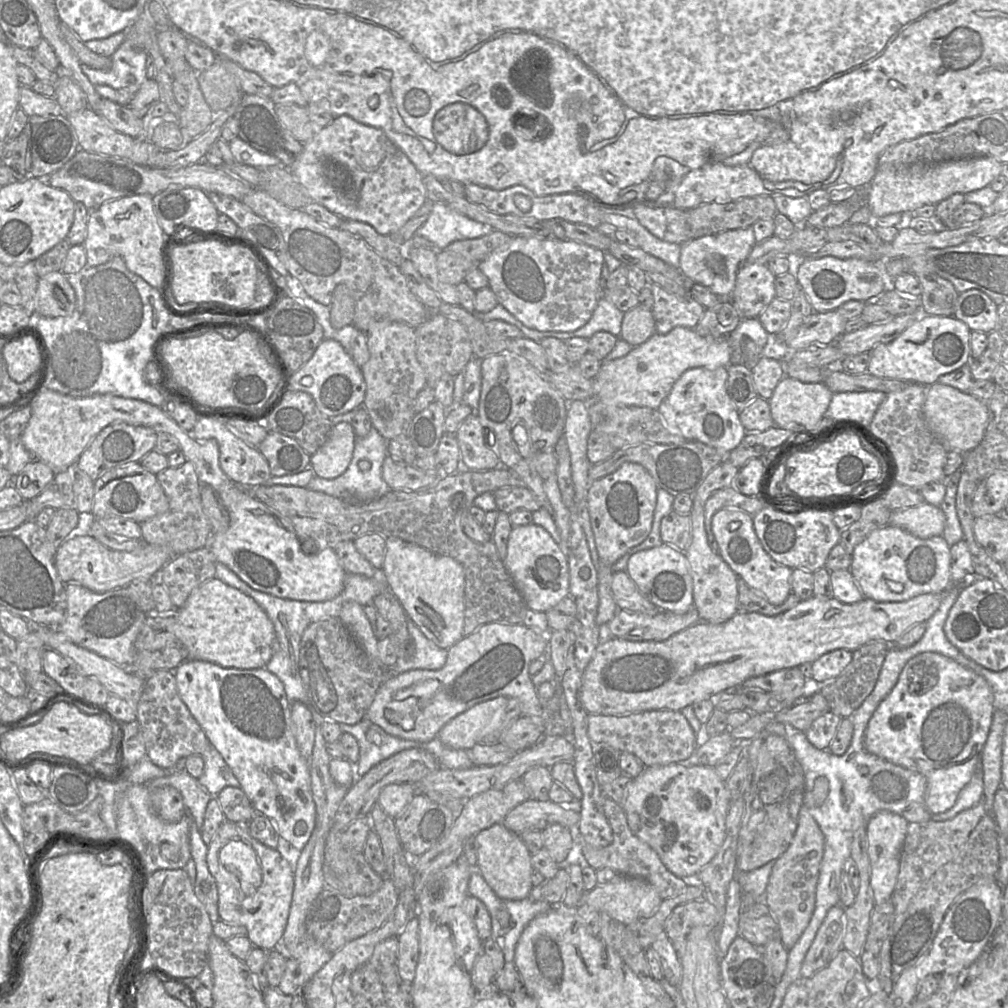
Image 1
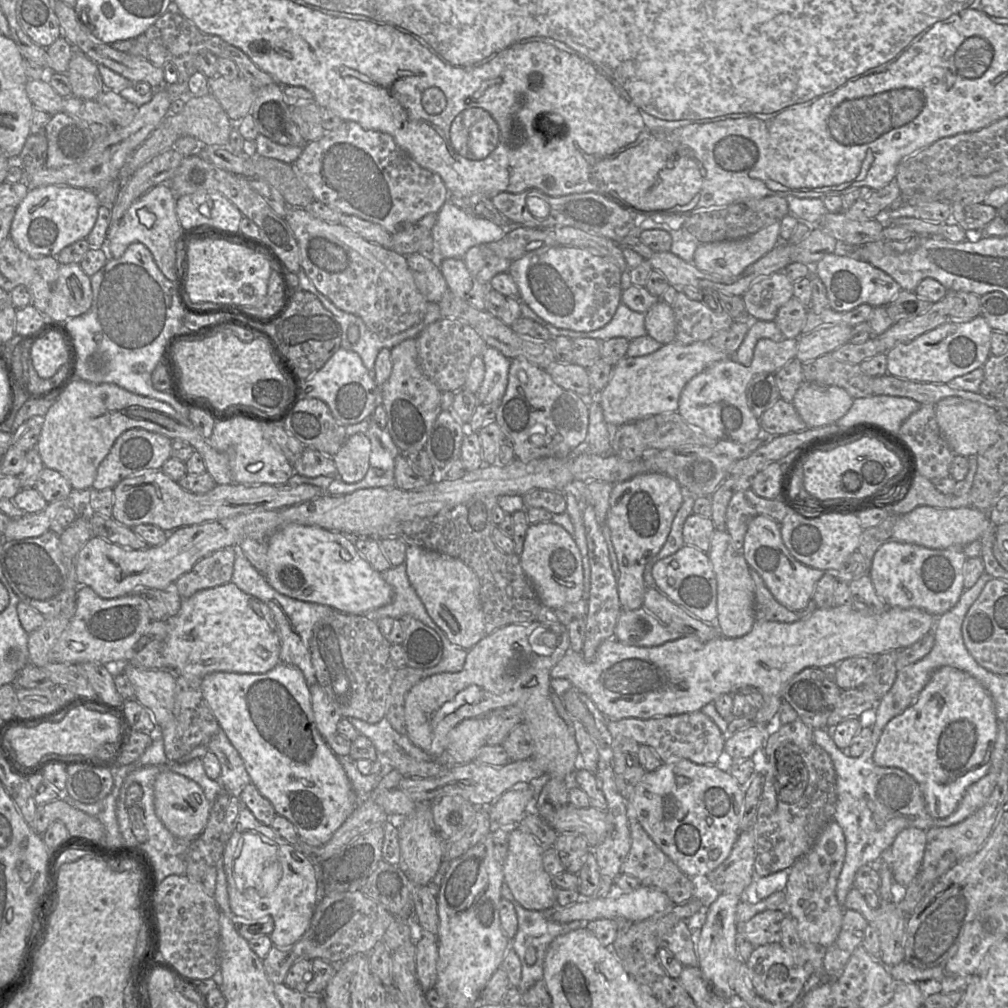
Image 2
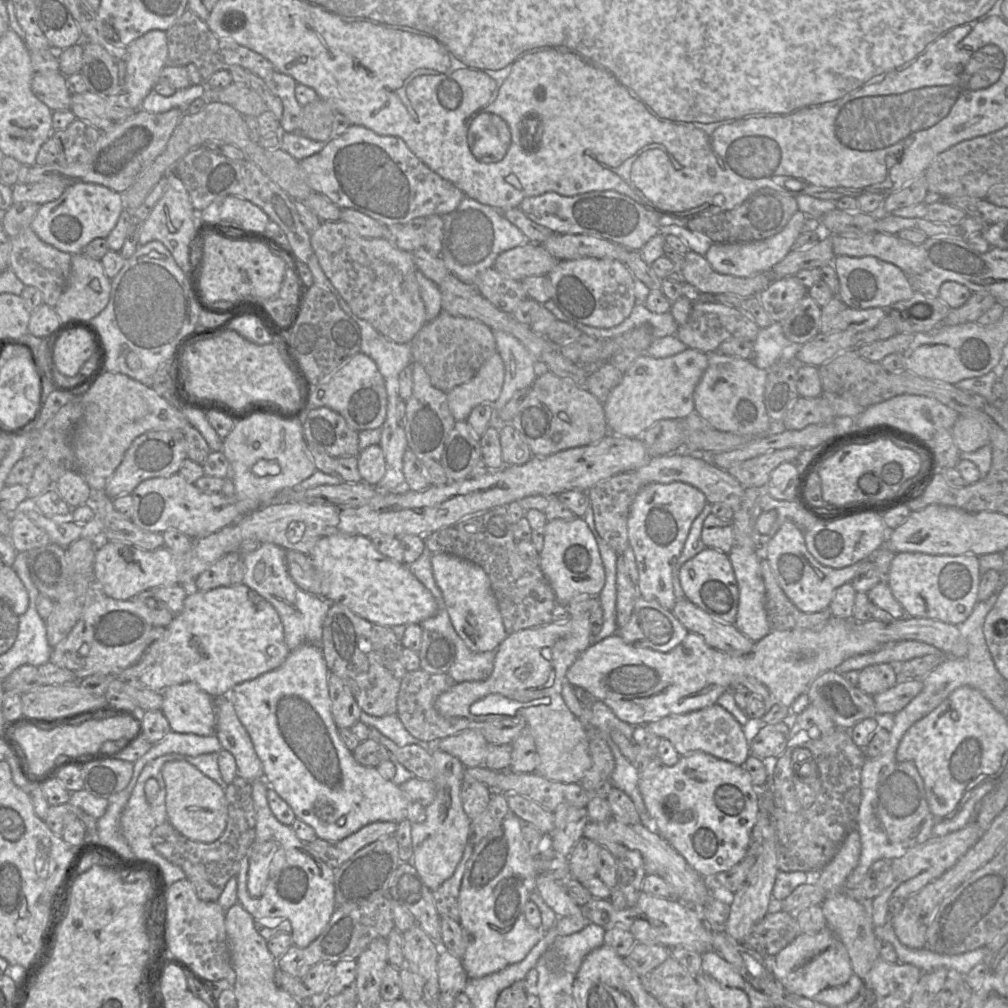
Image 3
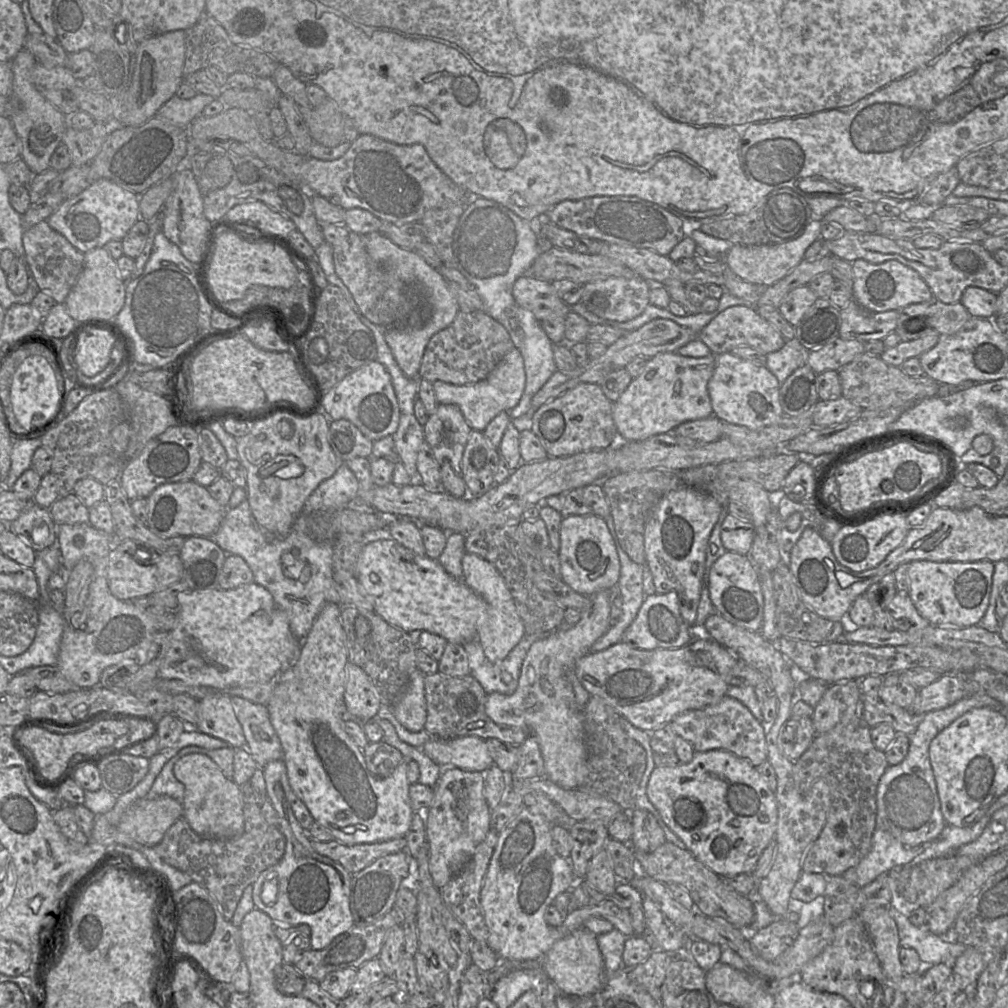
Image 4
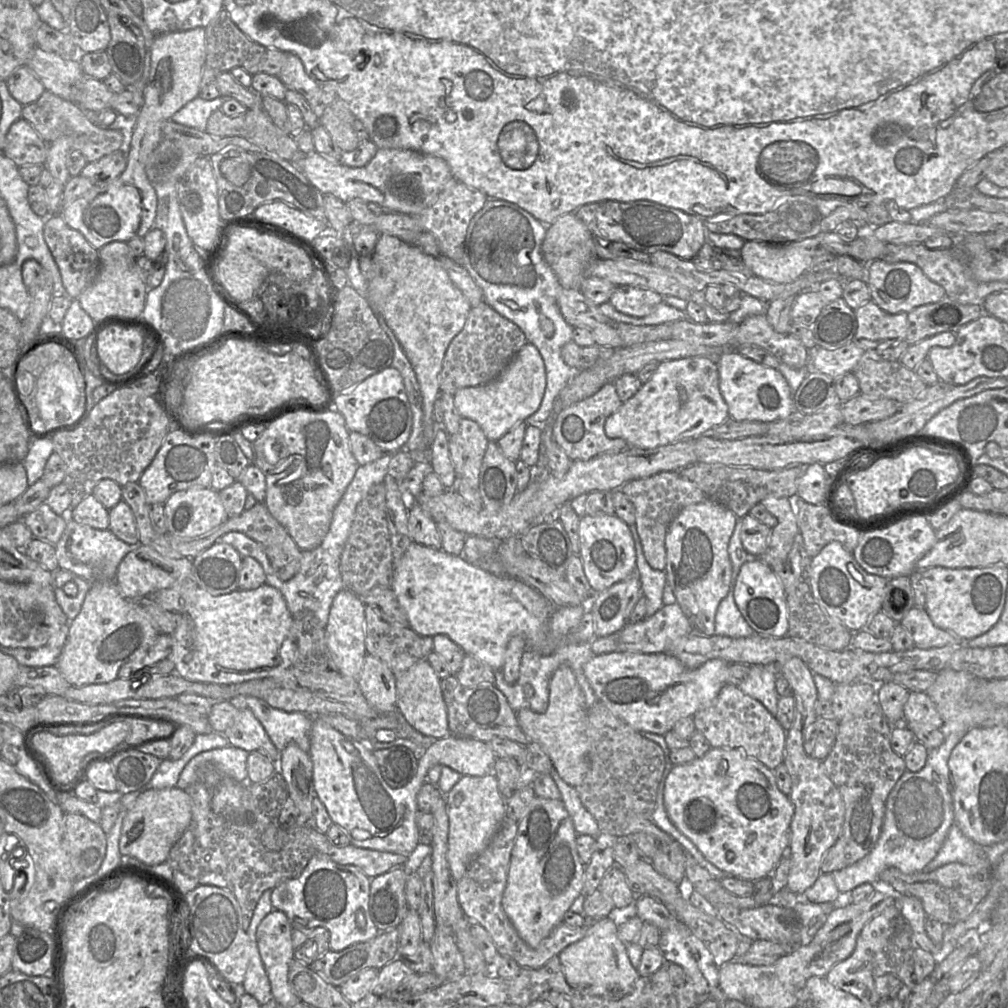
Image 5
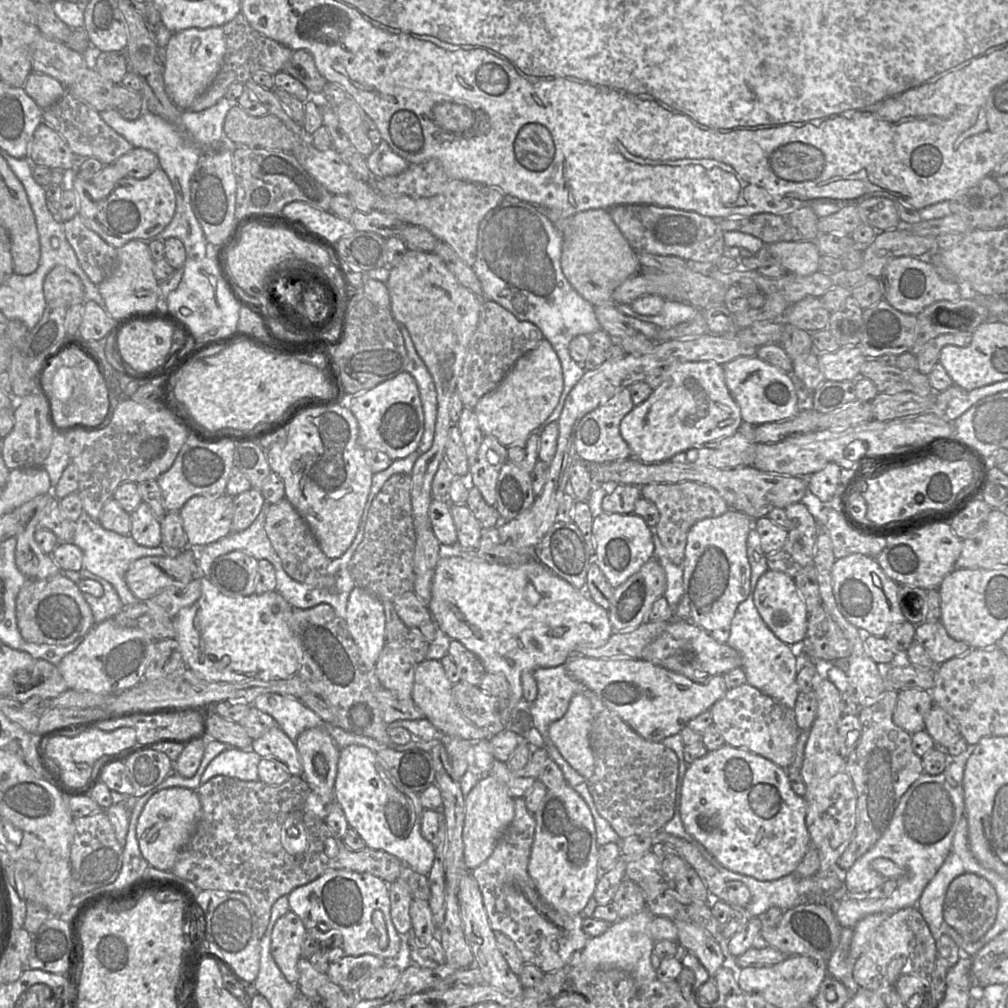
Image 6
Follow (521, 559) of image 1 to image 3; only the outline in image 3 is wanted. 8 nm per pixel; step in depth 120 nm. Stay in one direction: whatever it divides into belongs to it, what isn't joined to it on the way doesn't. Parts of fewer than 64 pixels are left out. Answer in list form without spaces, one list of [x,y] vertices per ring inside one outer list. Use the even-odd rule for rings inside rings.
[[[584,518],[554,519],[544,531],[538,567],[550,583],[558,604],[583,596],[598,596],[606,582],[605,568],[597,539]]]

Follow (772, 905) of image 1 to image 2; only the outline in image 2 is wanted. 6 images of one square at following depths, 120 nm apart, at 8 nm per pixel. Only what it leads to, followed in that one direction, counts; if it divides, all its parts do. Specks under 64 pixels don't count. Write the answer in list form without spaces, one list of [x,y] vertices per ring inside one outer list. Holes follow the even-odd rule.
[[[832,821],[824,828],[811,849],[789,869],[788,881],[783,890],[785,893],[783,912],[796,920],[798,935],[804,943],[812,943],[827,948],[835,943],[841,931],[845,907],[837,899],[836,887],[845,855],[846,842],[843,831],[836,822]]]

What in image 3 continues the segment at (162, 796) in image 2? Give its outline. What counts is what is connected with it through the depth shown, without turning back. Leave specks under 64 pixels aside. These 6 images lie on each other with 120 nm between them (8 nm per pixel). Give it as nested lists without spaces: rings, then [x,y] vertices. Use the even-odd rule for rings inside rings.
[[[185,760],[166,763],[161,773],[166,787],[168,822],[189,840],[202,843],[216,841],[227,825],[228,809],[224,790]]]

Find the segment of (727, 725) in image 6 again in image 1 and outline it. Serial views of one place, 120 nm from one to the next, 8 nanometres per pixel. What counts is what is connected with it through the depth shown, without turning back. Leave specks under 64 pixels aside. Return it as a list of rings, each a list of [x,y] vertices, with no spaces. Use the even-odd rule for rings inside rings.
[[[652,710],[623,716],[589,714],[587,722],[592,743],[605,743],[620,752],[631,753],[646,768],[686,762],[698,747],[697,733],[680,711]]]

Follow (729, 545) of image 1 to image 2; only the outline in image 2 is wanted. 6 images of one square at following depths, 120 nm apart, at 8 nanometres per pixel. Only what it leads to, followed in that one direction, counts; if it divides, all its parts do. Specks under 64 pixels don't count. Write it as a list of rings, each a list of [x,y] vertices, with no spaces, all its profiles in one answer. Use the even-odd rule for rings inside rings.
[[[755,516],[748,522],[742,552],[750,569],[760,575],[775,599],[792,611],[808,606],[817,582],[827,573],[794,558],[781,539],[779,522],[763,516]]]

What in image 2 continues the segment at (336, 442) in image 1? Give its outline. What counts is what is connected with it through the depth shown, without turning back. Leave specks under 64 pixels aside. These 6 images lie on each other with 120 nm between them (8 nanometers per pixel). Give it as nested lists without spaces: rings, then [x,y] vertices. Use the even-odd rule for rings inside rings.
[[[348,436],[339,451],[332,456],[338,472],[337,477],[346,483],[362,480],[370,468],[370,452],[371,444],[366,436]]]

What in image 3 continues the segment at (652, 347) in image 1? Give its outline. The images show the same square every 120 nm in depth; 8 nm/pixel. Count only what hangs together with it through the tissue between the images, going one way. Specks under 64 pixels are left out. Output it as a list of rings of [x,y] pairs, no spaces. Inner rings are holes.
[[[691,348],[660,358],[641,354],[603,403],[611,434],[638,438],[657,421],[684,419],[694,412],[694,390],[708,367],[709,357],[709,354]]]

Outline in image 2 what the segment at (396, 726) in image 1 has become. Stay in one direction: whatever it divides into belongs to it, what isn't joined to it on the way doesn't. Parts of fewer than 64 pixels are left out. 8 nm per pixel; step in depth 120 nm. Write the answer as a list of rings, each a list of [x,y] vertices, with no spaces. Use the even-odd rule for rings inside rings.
[[[530,622],[500,627],[482,638],[467,650],[464,667],[456,673],[434,674],[413,686],[405,696],[405,720],[407,736],[416,746],[438,761],[446,760],[448,734],[461,721],[476,718],[499,708],[517,706],[522,710],[523,722],[528,726],[534,742],[533,758],[544,768],[544,774],[561,779],[569,787],[573,785],[573,773],[577,770],[579,748],[573,727],[557,712],[552,698],[551,669],[570,649],[567,627],[559,622]]]

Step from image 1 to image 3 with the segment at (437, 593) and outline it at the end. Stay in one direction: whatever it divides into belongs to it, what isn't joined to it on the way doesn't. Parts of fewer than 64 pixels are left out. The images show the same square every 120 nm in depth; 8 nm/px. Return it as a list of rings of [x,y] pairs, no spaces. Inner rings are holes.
[[[434,553],[431,556],[431,566],[433,577],[442,594],[442,607],[466,646],[474,652],[496,651],[509,634],[505,630],[485,570],[472,561],[446,553]]]

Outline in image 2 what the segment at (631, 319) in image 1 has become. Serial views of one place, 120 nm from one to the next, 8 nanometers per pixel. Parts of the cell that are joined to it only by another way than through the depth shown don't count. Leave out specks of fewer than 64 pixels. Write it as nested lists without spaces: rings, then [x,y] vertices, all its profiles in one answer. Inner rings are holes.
[[[659,300],[645,313],[647,335],[662,344],[674,341],[676,320],[673,308]]]

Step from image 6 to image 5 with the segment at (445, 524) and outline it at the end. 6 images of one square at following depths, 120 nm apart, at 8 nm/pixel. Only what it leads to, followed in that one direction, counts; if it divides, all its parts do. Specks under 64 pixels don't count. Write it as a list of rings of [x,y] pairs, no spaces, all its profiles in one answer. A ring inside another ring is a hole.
[[[419,506],[410,507],[408,512],[408,532],[417,544],[441,549],[442,540],[437,522]]]

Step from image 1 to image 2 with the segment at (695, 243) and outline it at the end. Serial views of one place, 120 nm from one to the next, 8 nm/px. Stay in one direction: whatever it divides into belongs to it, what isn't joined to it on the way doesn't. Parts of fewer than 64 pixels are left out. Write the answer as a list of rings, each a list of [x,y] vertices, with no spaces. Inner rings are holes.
[[[777,221],[739,240],[700,243],[692,263],[712,275],[736,277],[781,242],[780,230]]]

